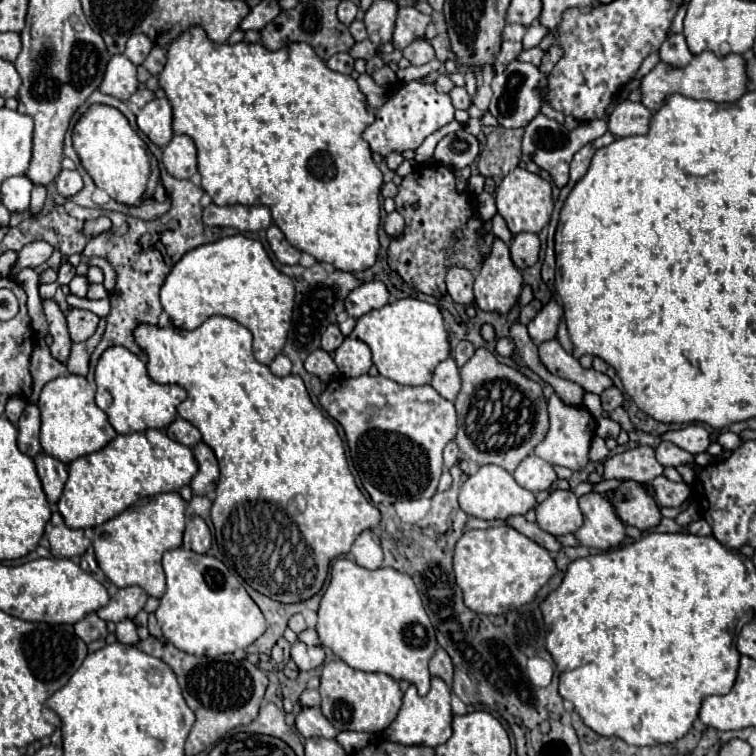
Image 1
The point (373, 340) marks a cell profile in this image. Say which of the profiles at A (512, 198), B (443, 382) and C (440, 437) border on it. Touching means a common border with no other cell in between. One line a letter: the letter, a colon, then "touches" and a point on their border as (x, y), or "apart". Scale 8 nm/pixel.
A: apart
B: touches (436, 366)
C: touches (401, 383)

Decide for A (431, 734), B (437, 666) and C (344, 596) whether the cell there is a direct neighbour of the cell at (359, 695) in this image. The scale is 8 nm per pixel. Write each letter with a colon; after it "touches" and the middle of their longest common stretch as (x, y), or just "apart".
A: touches (396, 714)
B: apart
C: touches (364, 670)

